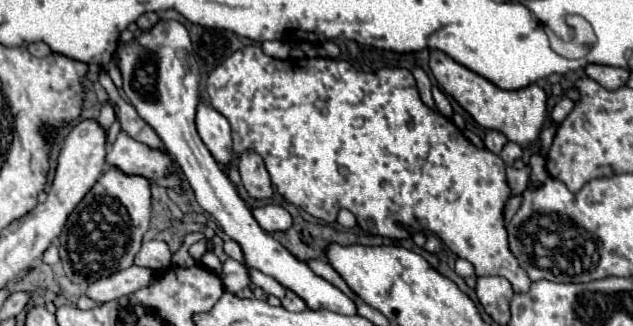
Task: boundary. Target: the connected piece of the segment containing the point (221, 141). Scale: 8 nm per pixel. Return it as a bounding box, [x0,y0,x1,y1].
[197,103,233,163]

